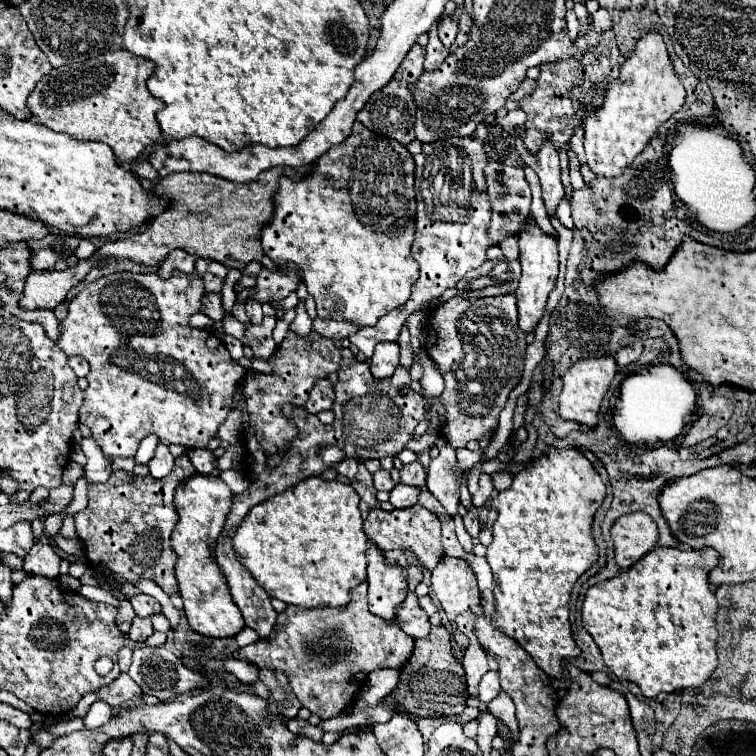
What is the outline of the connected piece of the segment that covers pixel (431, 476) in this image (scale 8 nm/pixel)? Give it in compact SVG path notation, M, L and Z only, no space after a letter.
M443 437L437 439L435 447L439 449L439 457L431 459L427 471L427 489L439 499L439 503L447 509L451 517L457 513L459 505L459 485L461 485L461 467L455 455L455 449Z

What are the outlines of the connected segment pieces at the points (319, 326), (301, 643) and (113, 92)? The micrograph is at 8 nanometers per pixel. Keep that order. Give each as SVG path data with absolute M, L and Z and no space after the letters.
M315 317L313 331L317 331L323 337L329 337L329 339L345 339L357 331L357 325L353 325L353 321L333 321L333 319Z
M361 583L353 587L353 599L337 609L305 609L289 605L283 613L277 615L277 625L273 627L273 635L269 639L259 639L257 643L251 643L247 647L241 647L233 653L237 659L247 659L259 669L281 669L289 677L289 685L295 693L295 697L301 701L305 709L309 709L313 715L319 715L321 719L331 719L341 715L342 711L356 701L358 694L365 684L366 678L375 669L383 667L395 667L399 669L413 651L413 639L399 627L397 619L385 621L367 609L367 583Z
M123 49L101 53L83 63L63 65L37 83L29 95L29 111L33 117L55 133L69 133L83 141L107 143L117 161L127 165L137 161L143 151L161 137L155 113L163 101L147 91L147 77L153 73L153 63L135 57Z

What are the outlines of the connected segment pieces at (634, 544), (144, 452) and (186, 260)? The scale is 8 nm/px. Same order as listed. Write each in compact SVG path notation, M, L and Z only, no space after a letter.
M627 513L613 523L611 539L619 569L629 569L657 545L657 525L645 513Z
M153 435L145 437L141 441L141 445L139 445L139 453L135 455L135 463L147 463L147 461L151 461L157 445L159 445L159 439L157 437L153 437Z
M175 249L175 251L169 253L169 257L161 263L159 275L167 279L173 269L179 269L179 271L183 271L183 273L193 273L193 271L195 271L195 261L197 261L197 257L193 257L191 253L185 253L183 249Z

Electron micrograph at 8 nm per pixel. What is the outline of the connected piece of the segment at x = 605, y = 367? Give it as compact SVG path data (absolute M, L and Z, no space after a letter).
M611 355L595 357L595 359L581 359L573 363L565 375L563 375L563 391L559 399L559 415L569 421L583 423L587 427L597 425L597 413L601 407L601 401L609 389L609 383L613 381L613 375L617 371L617 363Z

